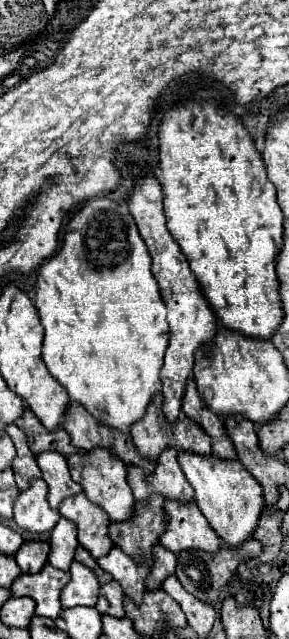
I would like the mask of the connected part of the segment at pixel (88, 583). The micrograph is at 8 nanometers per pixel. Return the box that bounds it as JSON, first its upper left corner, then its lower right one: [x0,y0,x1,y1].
[60,562,100,608]

